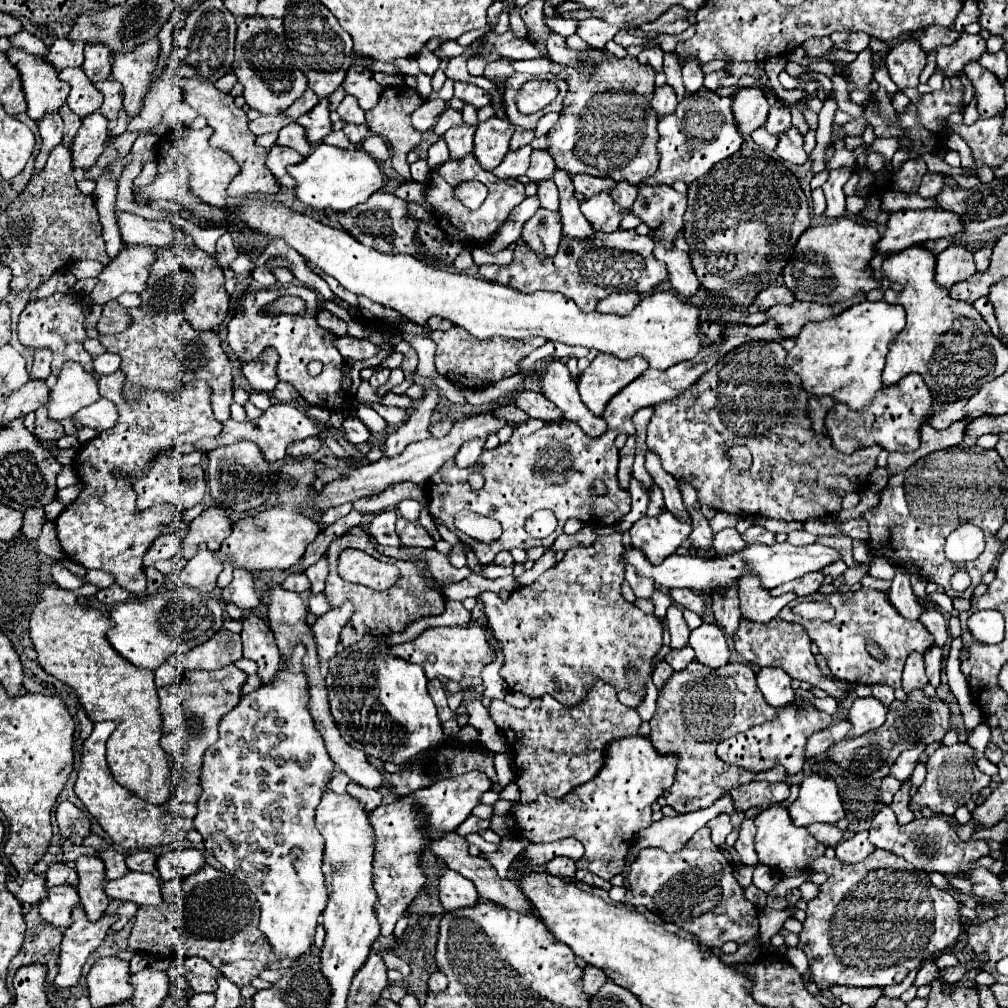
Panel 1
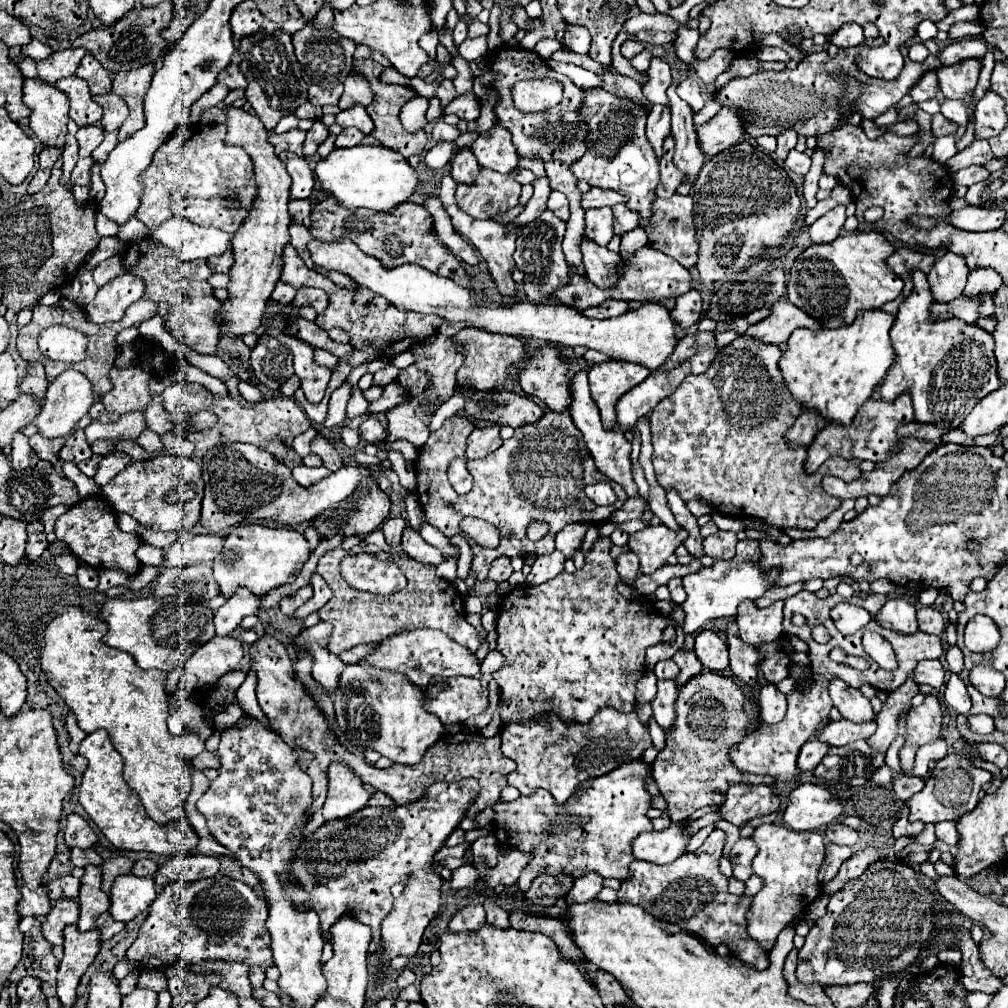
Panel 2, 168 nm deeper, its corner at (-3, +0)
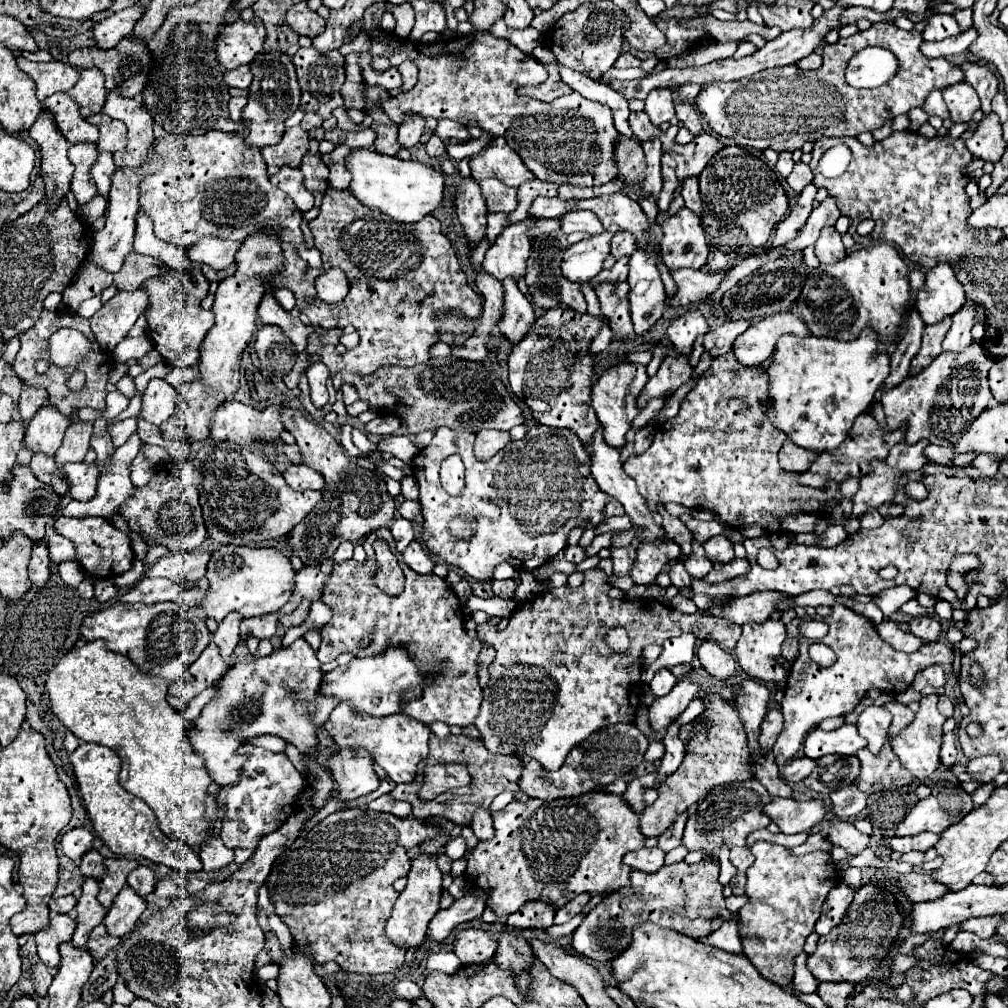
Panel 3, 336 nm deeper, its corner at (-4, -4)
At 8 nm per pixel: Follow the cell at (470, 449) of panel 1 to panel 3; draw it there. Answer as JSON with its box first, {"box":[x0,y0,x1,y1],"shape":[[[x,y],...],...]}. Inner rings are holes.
{"box":[475,429,509,462],"shape":[[[483,429],[477,432],[477,440],[475,440],[475,456],[481,462],[491,460],[499,450],[505,448],[505,444],[509,442],[509,432],[494,429]]]}

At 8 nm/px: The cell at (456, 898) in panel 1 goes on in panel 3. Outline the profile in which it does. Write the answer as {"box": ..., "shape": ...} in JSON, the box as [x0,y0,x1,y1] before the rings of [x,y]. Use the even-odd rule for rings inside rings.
{"box":[453,928,497,966],"shape":[[[481,928],[461,930],[457,934],[457,940],[453,942],[453,952],[465,966],[489,960],[495,954],[495,950],[497,942],[491,938],[491,932]]]}

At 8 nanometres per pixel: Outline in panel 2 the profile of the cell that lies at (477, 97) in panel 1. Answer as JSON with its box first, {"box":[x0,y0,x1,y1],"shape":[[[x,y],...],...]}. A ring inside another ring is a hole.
{"box":[444,94,480,122],"shape":[[[464,94],[464,96],[458,96],[454,102],[450,102],[444,108],[444,114],[456,114],[460,120],[472,122],[480,114],[480,104],[472,94]]]}

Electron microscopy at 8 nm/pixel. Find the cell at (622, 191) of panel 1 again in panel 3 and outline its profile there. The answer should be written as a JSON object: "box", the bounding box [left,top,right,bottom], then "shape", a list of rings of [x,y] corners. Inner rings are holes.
{"box":[611,232,635,258],"shape":[[[617,232],[611,240],[611,254],[615,258],[621,256],[631,256],[631,252],[635,252],[635,236],[631,232]]]}

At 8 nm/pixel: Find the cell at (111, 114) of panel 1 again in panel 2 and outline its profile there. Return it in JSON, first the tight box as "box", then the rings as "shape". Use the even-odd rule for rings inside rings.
{"box":[94,92,128,132],"shape":[[[112,92],[110,94],[104,94],[104,96],[96,96],[94,100],[104,110],[104,116],[102,116],[102,122],[100,122],[102,130],[104,132],[118,130],[122,126],[122,122],[126,120],[126,116],[128,116],[128,106],[124,104],[124,100],[120,96],[112,94]]]}

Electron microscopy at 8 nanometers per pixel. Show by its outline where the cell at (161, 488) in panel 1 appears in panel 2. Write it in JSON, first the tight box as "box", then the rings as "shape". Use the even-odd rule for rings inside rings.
{"box":[104,456,204,532],"shape":[[[180,456],[134,460],[104,486],[104,494],[108,494],[106,500],[116,508],[116,512],[130,514],[142,526],[162,532],[192,532],[200,520],[202,492],[204,482],[200,478],[200,466],[192,458]]]}

